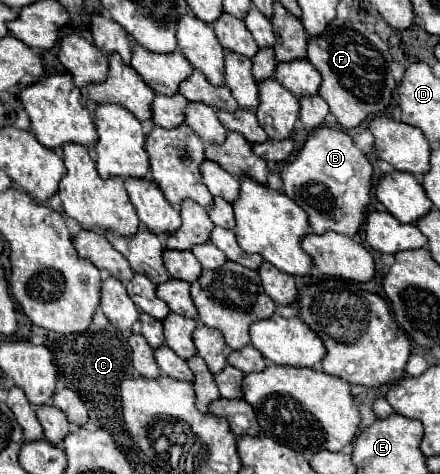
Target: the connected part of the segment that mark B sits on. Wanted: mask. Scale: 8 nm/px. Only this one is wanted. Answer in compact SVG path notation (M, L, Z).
M329 126L309 132L301 150L281 170L285 194L307 212L313 232L323 234L331 230L343 236L355 236L363 222L365 206L371 200L371 174L373 168L367 156L353 144L351 136Z

